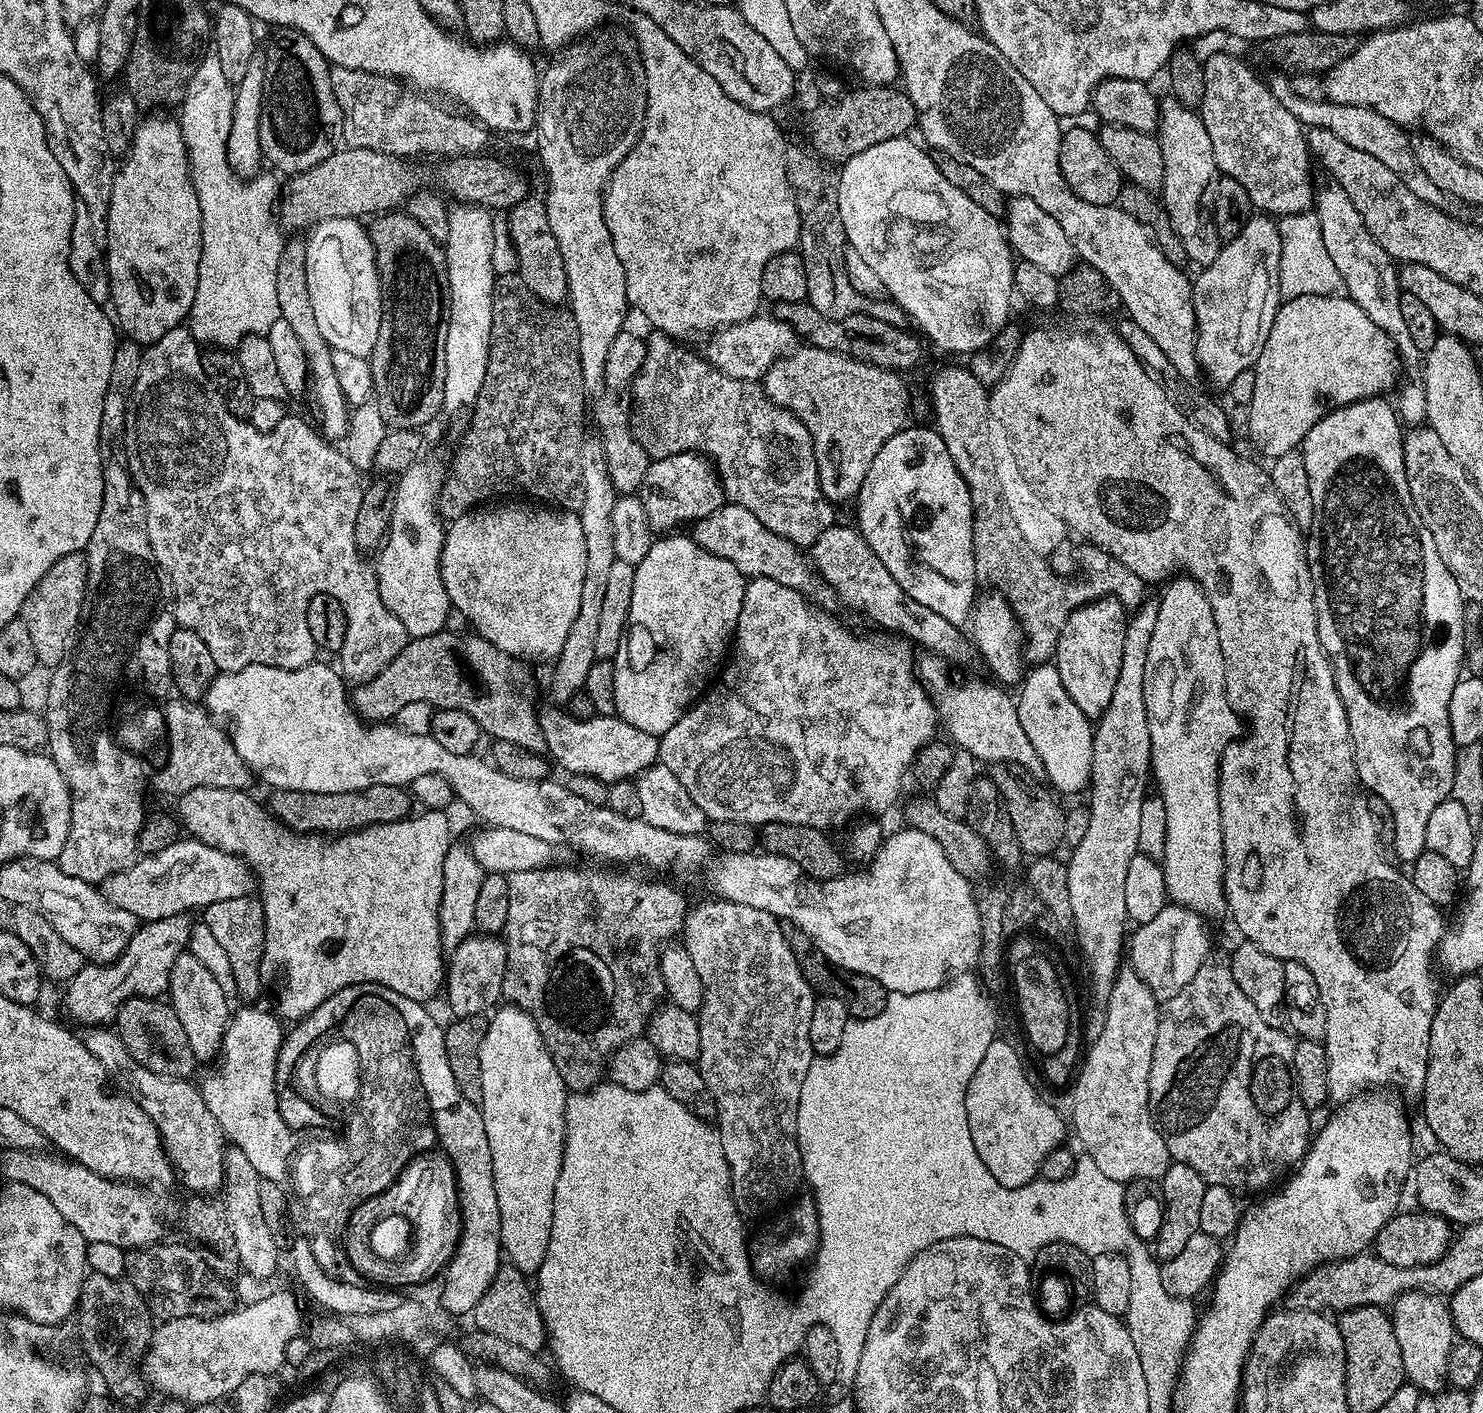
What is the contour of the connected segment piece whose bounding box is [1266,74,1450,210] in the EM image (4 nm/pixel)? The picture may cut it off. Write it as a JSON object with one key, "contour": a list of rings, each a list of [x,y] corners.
{"contour":[[[1272,75],[1276,76],[1267,77],[1266,80],[1269,91],[1274,94],[1274,98],[1278,98],[1278,102],[1282,102],[1282,106],[1286,106],[1286,110],[1290,110],[1290,114],[1294,114],[1294,118],[1300,120],[1301,125],[1308,128],[1330,130],[1330,134],[1338,134],[1338,138],[1342,138],[1342,142],[1347,142],[1349,146],[1354,146],[1366,154],[1371,154],[1373,158],[1378,158],[1378,162],[1382,162],[1382,166],[1394,170],[1394,174],[1398,174],[1400,180],[1406,182],[1410,191],[1417,198],[1422,198],[1422,202],[1441,210],[1449,207],[1447,205],[1450,204],[1448,195],[1442,190],[1438,190],[1438,186],[1434,186],[1434,182],[1430,182],[1430,178],[1426,178],[1422,166],[1418,166],[1416,156],[1406,143],[1405,129],[1399,128],[1394,122],[1390,122],[1390,118],[1382,118],[1382,114],[1378,114],[1366,106],[1333,104],[1327,99],[1307,100],[1306,98],[1298,98],[1298,94],[1294,94],[1292,90],[1292,82],[1287,75]]]}

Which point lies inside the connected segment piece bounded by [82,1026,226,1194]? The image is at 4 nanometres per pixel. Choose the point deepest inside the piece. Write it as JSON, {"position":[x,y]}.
{"position":[195,1144]}

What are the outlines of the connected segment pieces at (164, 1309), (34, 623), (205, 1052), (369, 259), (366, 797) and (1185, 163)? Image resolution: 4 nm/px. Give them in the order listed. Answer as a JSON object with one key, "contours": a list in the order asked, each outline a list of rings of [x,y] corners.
{"contours":[[[[157,1242],[142,1248],[125,1251],[124,1278],[130,1281],[148,1306],[148,1313],[156,1316],[160,1322],[180,1317],[202,1317],[204,1320],[215,1319],[219,1315],[231,1311],[236,1302],[234,1294],[225,1281],[221,1280],[202,1258],[197,1249],[190,1244],[168,1244]]],[[[84,552],[66,554],[42,574],[42,578],[30,590],[20,608],[19,619],[26,622],[30,629],[30,638],[34,638],[34,646],[38,650],[56,648],[67,645],[74,624],[71,624],[72,615],[79,613],[84,607],[84,591],[88,589],[88,558]]],[[[187,950],[181,953],[170,970],[167,995],[172,1009],[178,1014],[178,1022],[182,1022],[182,1030],[186,1030],[186,1039],[190,1041],[190,1050],[196,1055],[197,1061],[204,1062],[211,1056],[213,1059],[219,1053],[224,1031],[228,1029],[230,997],[211,977],[210,970]]],[[[343,216],[342,218],[330,218],[319,221],[307,233],[306,236],[306,280],[310,290],[310,303],[314,306],[314,319],[318,321],[318,330],[322,330],[322,338],[328,347],[346,354],[358,354],[365,358],[371,357],[374,346],[378,342],[378,330],[384,317],[384,292],[380,288],[380,271],[376,268],[376,250],[372,247],[372,238],[367,227],[360,225],[361,221],[355,216]]],[[[379,784],[346,794],[314,794],[313,792],[273,791],[270,811],[294,832],[305,834],[347,834],[375,824],[389,824],[409,815],[408,807],[414,804],[407,787],[399,784]]],[[[1168,94],[1159,101],[1160,126],[1158,139],[1162,146],[1162,166],[1164,167],[1164,186],[1162,189],[1162,208],[1168,215],[1168,224],[1176,231],[1184,252],[1196,263],[1203,266],[1218,258],[1222,241],[1216,233],[1212,214],[1206,201],[1210,189],[1218,179],[1214,162],[1214,146],[1210,146],[1210,134],[1202,122],[1199,111],[1188,108],[1181,100]]]]}

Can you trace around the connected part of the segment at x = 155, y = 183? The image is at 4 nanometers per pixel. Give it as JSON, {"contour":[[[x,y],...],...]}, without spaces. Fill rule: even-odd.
{"contour":[[[168,114],[145,115],[137,124],[136,133],[133,135],[127,155],[123,157],[122,163],[117,167],[114,190],[110,194],[110,210],[108,211],[106,261],[109,274],[109,294],[111,296],[110,308],[112,306],[111,311],[114,313],[114,320],[119,331],[127,339],[134,340],[141,346],[158,342],[158,338],[162,338],[162,334],[170,334],[172,330],[181,327],[189,319],[194,306],[194,294],[198,290],[198,266],[202,258],[202,210],[198,206],[198,194],[194,190],[192,171],[188,165],[186,142],[182,136],[179,119],[172,117],[171,120],[170,117],[164,115]]]}

